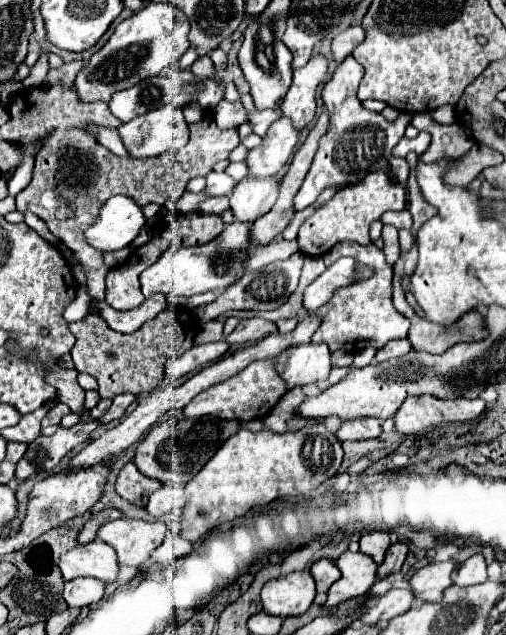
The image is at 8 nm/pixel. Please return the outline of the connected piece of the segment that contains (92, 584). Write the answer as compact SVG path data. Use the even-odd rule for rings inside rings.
M74 578L66 582L62 596L70 606L82 608L82 606L98 604L104 592L106 592L106 584L98 578Z

